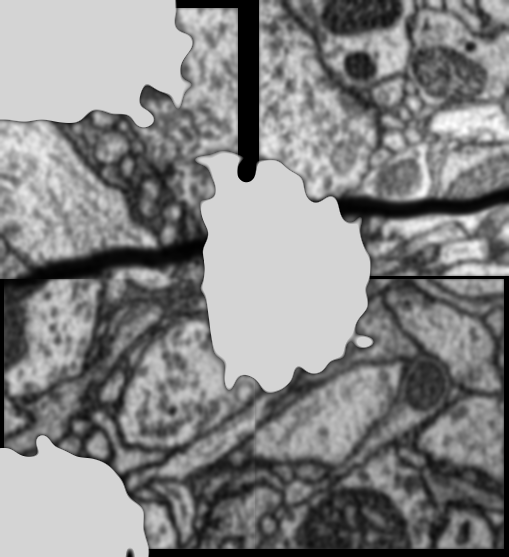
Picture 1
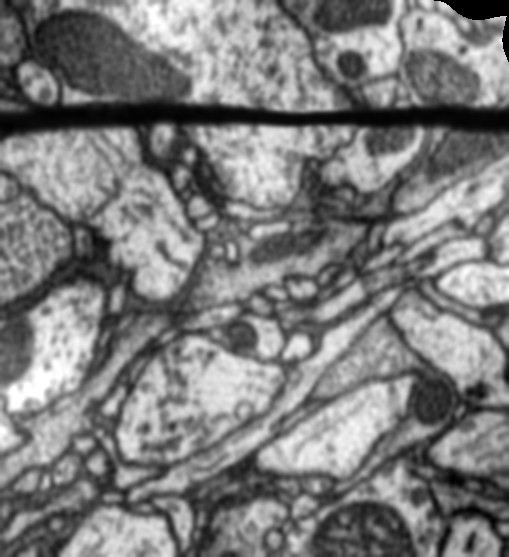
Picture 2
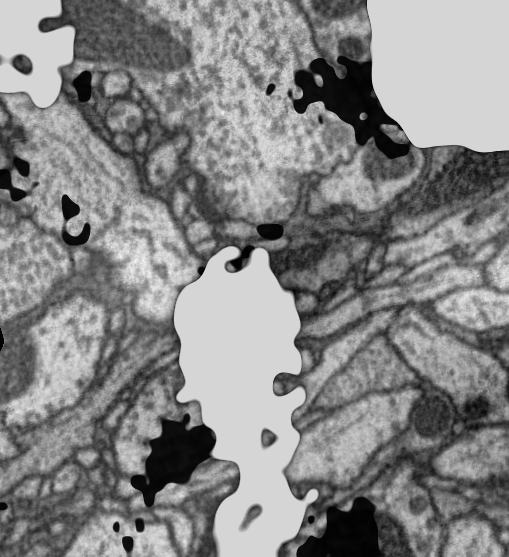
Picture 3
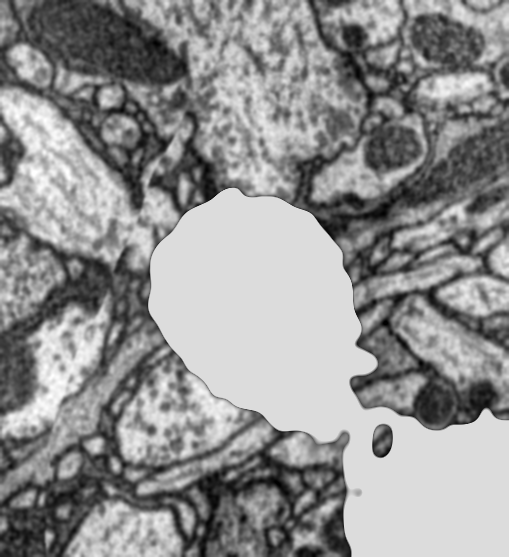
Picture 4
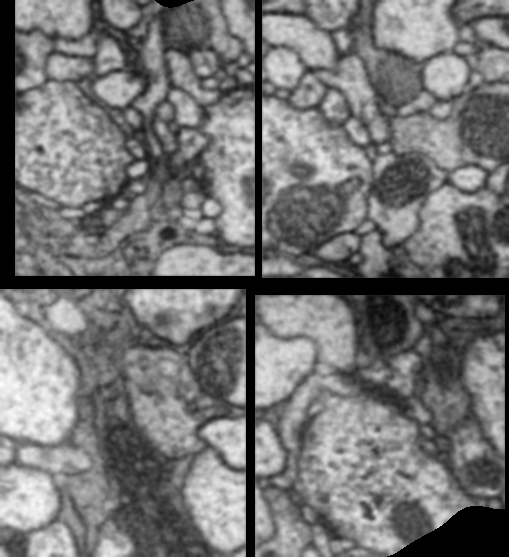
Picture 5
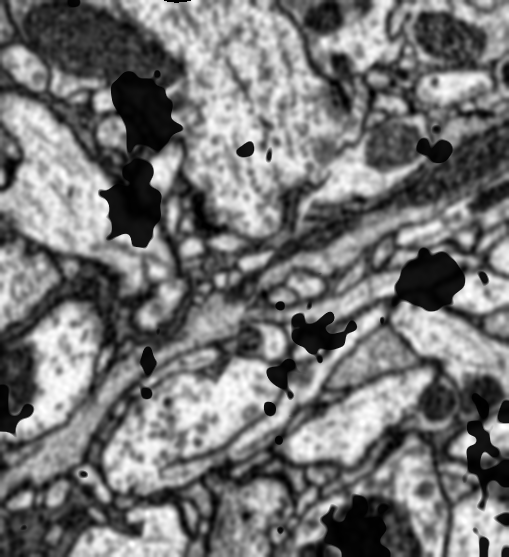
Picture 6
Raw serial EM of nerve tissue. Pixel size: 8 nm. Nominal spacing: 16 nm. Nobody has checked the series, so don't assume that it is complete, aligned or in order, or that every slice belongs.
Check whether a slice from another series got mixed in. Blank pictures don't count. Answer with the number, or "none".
5

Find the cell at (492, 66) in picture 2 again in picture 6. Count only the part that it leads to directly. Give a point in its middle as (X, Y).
(446, 31)

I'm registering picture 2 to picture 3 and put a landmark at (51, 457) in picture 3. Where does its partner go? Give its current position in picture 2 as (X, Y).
(51, 447)

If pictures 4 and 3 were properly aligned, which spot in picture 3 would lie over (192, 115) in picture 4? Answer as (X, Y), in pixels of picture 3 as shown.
(188, 128)

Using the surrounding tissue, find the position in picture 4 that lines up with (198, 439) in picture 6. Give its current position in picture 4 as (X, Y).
(194, 441)

